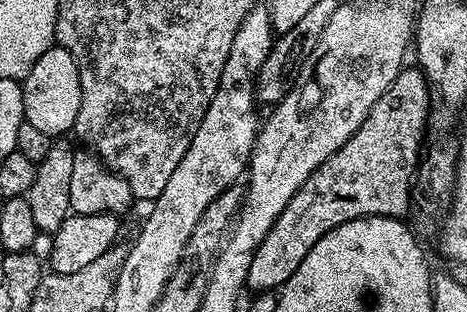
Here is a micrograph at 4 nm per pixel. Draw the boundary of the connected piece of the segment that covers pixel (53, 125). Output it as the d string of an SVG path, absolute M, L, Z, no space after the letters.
M54 44L47 52L43 52L43 56L39 56L39 60L35 60L31 72L27 72L27 76L21 82L21 91L23 92L25 121L42 132L47 132L50 136L65 136L65 133L68 135L72 131L81 107L81 85L75 56L71 56L71 52L67 52L67 48Z

